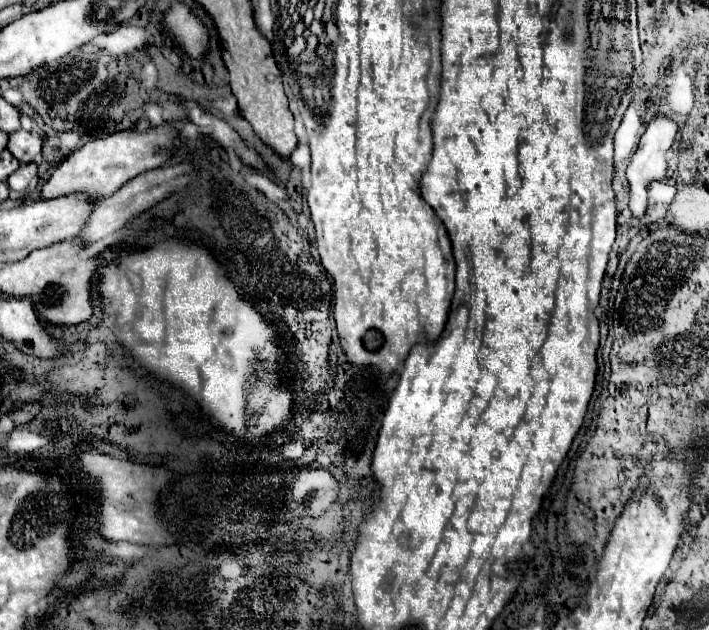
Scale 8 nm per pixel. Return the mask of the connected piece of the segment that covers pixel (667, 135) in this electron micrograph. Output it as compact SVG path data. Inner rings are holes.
M658 116L654 118L646 132L642 134L640 138L640 144L638 144L638 150L636 154L632 156L632 162L630 166L626 168L626 178L628 178L628 184L630 184L630 210L632 210L632 216L636 218L642 218L646 214L646 206L648 206L648 186L652 180L660 180L666 176L666 152L672 148L674 144L674 138L676 138L676 132L678 132L678 126L676 122L664 118L664 116Z

